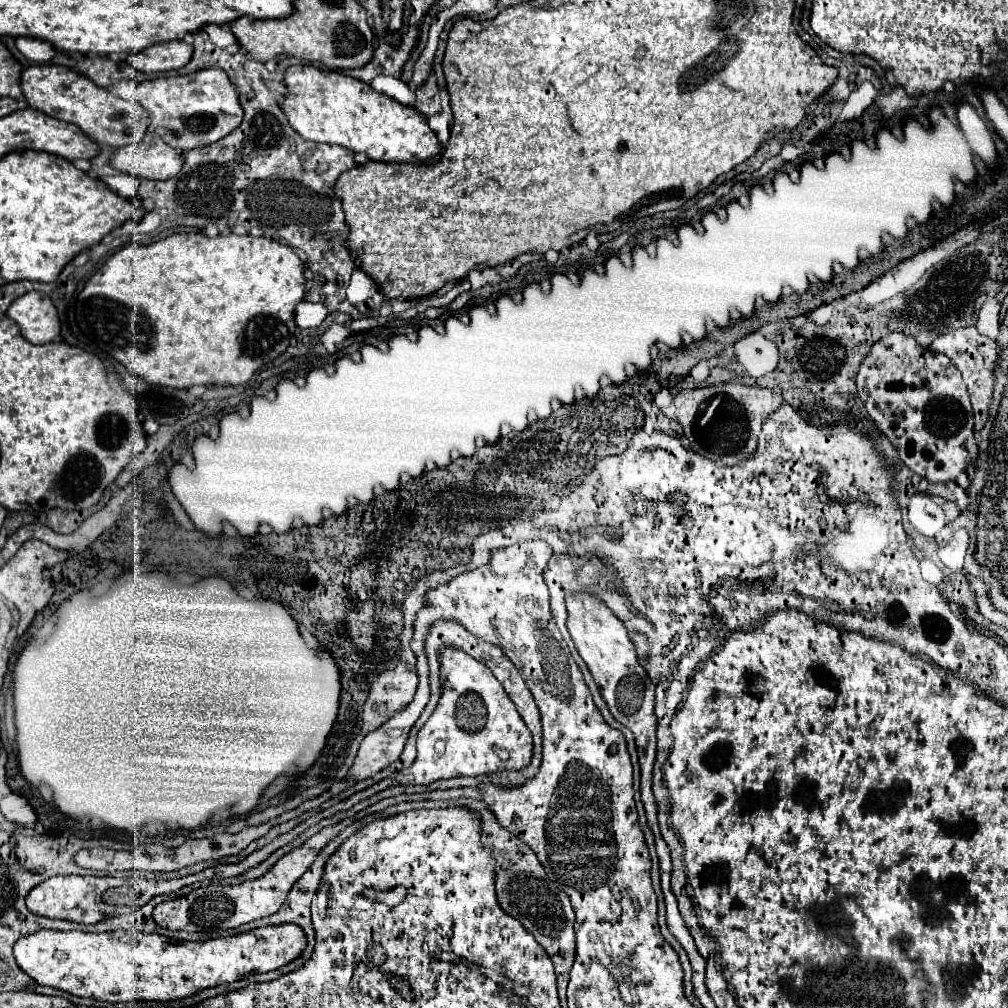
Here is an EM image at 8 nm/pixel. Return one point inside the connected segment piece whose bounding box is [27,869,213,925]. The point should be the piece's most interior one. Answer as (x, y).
(89, 900)

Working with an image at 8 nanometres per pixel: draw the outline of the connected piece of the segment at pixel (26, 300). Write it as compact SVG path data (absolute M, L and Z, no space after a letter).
M29 291L15 299L7 315L21 327L21 333L33 345L53 341L59 331L59 315L51 299L39 291Z

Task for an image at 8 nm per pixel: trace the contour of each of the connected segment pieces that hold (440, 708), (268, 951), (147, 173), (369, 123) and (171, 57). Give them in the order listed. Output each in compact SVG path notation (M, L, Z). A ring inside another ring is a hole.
M459 649L441 651L441 685L443 685L441 701L433 711L433 715L429 717L429 721L421 727L417 737L417 759L411 767L413 783L429 785L433 781L451 777L477 777L511 769L519 771L527 767L527 763L531 763L533 755L531 733L527 731L523 719L519 719L519 713L515 711L515 705L501 687L501 683L483 663L475 661L473 657L469 657Z
M283 923L283 925L271 925L271 927L257 927L249 933L233 935L233 937L221 937L221 939L209 939L203 943L177 943L169 941L163 935L157 933L83 933L83 931L51 931L41 929L35 935L27 935L19 939L13 947L17 965L33 977L39 985L55 987L71 995L89 997L97 1001L177 1001L195 995L197 991L227 985L233 983L249 973L267 973L273 969L279 969L293 959L297 959L303 949L307 947L305 931L295 923Z
M143 139L135 145L125 145L115 149L111 157L111 165L119 171L131 173L135 177L145 177L145 179L171 179L175 177L181 167L183 167L183 155L177 153L171 145L163 143L161 139Z
M293 65L285 73L285 85L287 95L281 107L291 127L309 141L343 145L383 163L423 163L441 149L435 131L417 109L373 91L355 77L315 65Z
M167 41L151 45L135 55L129 55L127 61L143 73L167 73L181 69L191 59L191 45L185 41Z

